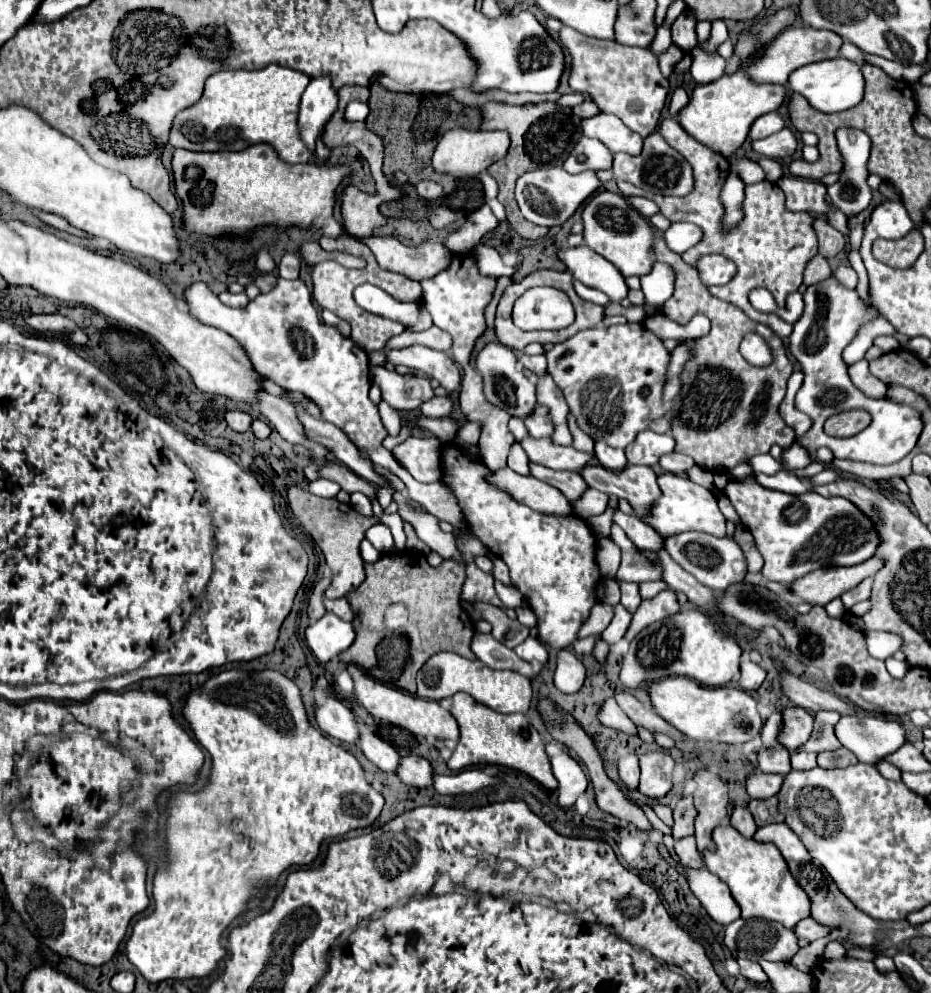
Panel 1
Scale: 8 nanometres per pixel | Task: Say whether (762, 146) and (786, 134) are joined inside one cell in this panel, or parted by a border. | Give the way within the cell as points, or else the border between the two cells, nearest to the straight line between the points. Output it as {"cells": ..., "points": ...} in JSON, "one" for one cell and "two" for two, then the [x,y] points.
{"cells":"one","points":[[774,145]]}

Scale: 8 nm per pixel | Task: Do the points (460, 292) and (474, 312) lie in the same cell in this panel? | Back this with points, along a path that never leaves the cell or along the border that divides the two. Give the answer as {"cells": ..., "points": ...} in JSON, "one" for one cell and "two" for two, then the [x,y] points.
{"cells":"one","points":[[465,306]]}

